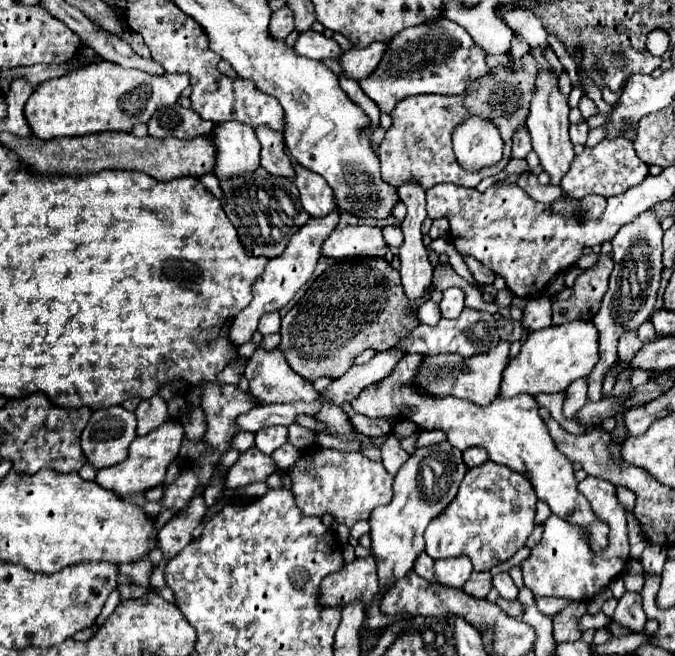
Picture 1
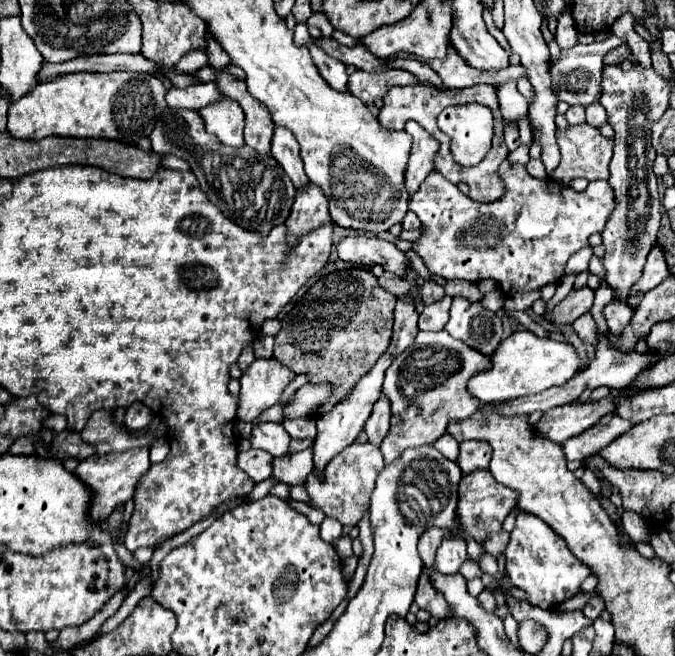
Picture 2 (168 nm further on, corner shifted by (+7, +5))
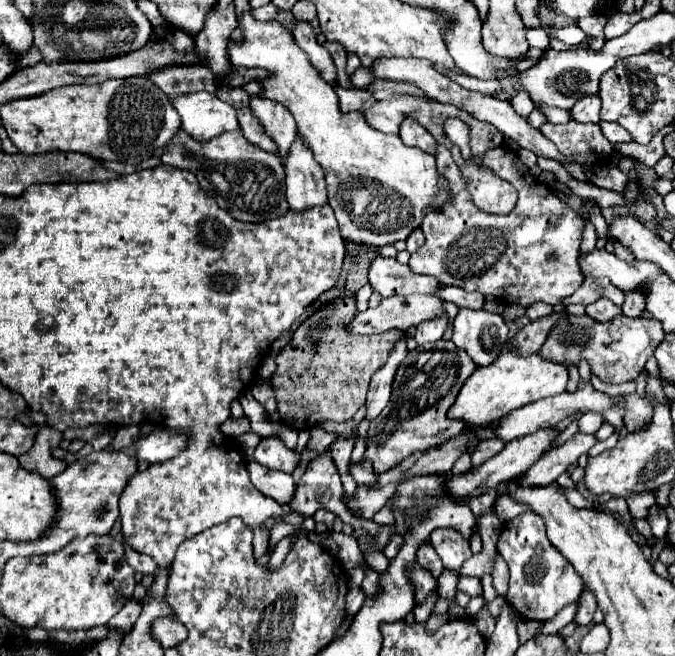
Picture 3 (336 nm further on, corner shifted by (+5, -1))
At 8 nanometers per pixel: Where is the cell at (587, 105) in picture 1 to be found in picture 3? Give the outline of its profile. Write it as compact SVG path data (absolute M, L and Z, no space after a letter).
M599 122L599 126L601 126L605 138L607 138L611 144L617 144L617 142L631 142L631 140L633 140L631 134L629 134L625 128L617 126L615 122Z

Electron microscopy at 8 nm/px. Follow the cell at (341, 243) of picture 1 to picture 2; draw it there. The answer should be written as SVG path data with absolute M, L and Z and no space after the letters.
M345 236L337 244L337 256L357 266L381 264L385 270L401 278L405 274L405 268L409 266L409 260L393 242L369 236Z

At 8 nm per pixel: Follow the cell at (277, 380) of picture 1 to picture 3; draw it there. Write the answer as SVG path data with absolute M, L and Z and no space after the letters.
M229 418L229 420L225 420L219 428L223 430L223 434L225 434L225 436L241 436L241 434L245 434L245 432L249 432L249 430L251 430L251 426L249 426L249 420L247 420L247 418L239 418L239 420Z

